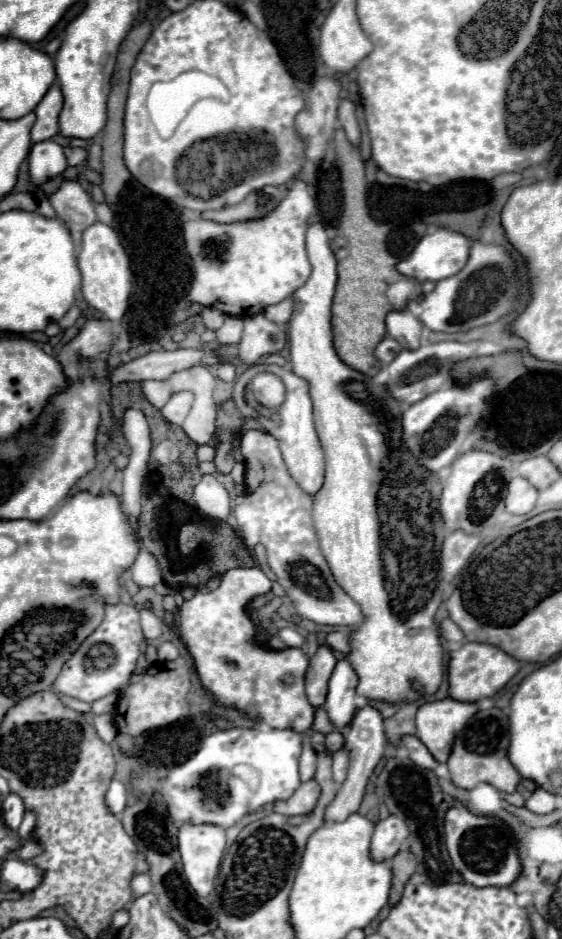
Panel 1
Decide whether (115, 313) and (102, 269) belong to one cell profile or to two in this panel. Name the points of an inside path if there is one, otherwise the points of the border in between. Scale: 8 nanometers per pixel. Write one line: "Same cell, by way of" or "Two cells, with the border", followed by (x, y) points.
Same cell, by way of (115, 310)

